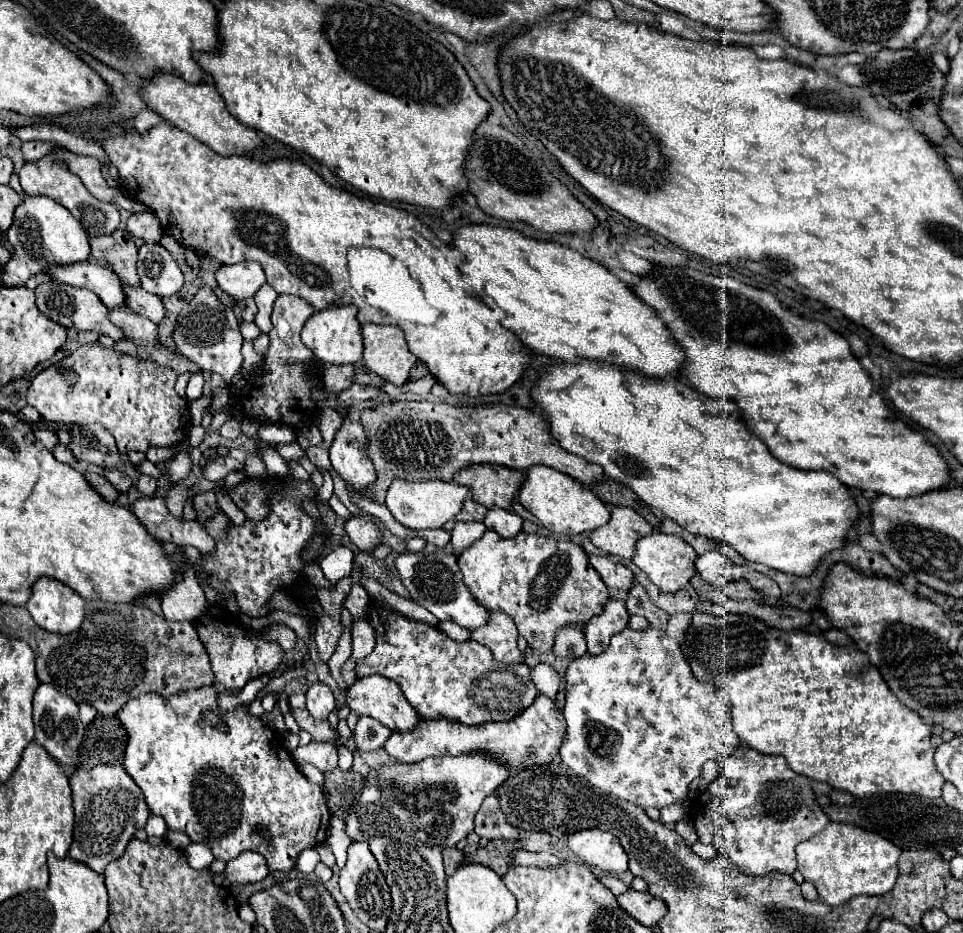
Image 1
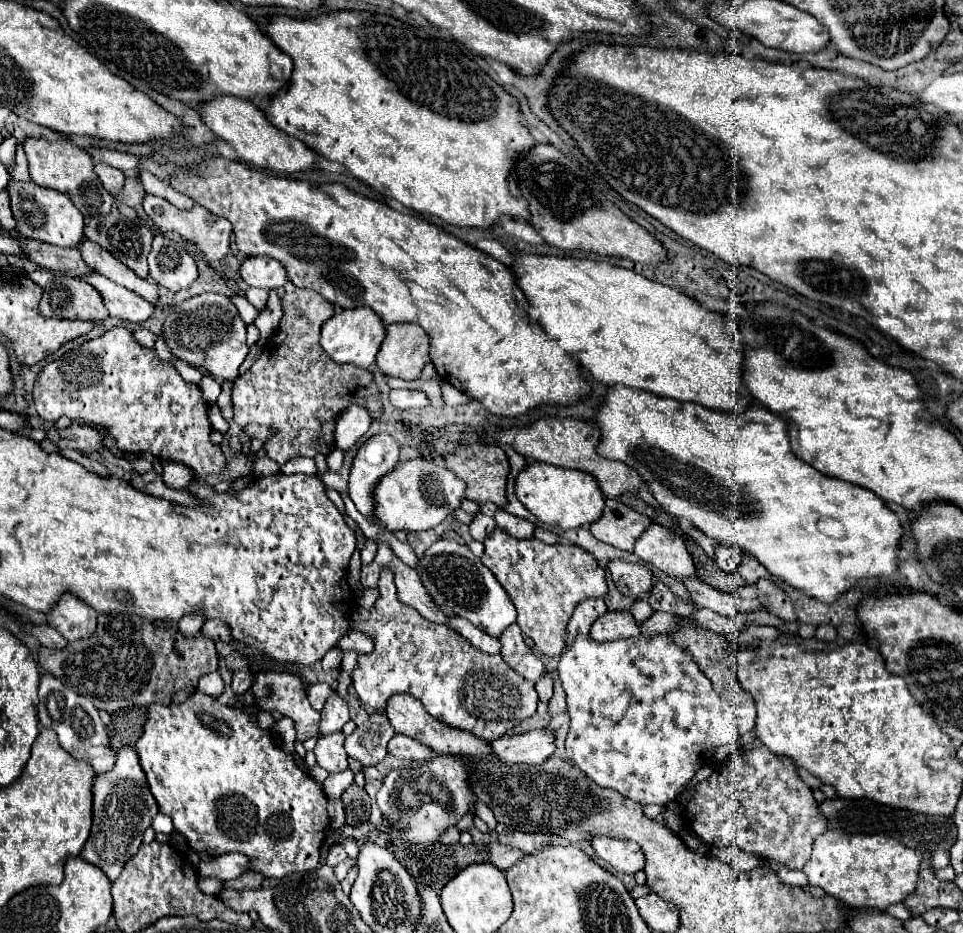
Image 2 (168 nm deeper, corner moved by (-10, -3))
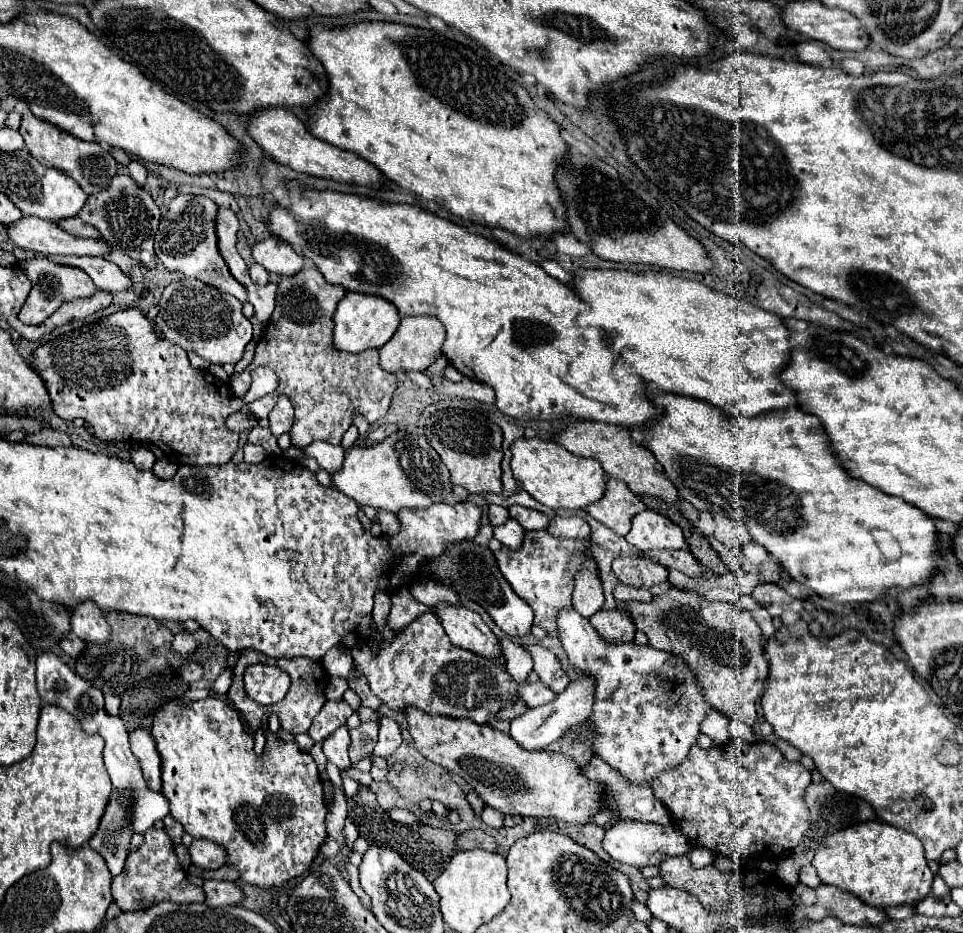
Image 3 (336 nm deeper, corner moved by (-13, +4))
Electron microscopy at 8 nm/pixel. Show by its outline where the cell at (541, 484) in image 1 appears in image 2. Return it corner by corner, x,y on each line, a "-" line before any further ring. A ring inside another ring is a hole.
538,461
528,463
516,477
516,497
544,525
560,531
590,525
596,519
600,519
604,509
604,495
598,487
598,481
590,473
562,469

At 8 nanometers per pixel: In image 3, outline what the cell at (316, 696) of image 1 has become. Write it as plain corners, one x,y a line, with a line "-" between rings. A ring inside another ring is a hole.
337,700
337,702
325,702
325,706
319,710
319,714
313,720
313,726
309,728
309,736
315,742
323,742
331,732
335,732
337,728
341,728
347,718
353,714
353,710
349,708
349,704
345,704
345,700

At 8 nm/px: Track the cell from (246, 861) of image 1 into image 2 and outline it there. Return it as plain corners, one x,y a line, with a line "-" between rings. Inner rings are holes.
224,853
212,861
200,861
196,871
200,871
200,877
218,877
220,881
230,881
248,871
248,863
250,861
246,861
246,857
240,853

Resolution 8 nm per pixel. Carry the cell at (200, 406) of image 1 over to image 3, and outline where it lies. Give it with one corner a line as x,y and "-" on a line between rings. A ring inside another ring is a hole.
305,266
297,274
285,276
279,282
277,306
275,306
275,312
273,312
271,320
266,325
265,336
257,343
257,352
255,352
253,362
243,372
233,374
231,380
229,380
233,394
237,398
243,398
247,394
247,390
249,390
249,376
251,376
251,372
255,368
269,366
277,374
277,378
279,378
277,390
273,390
271,394
267,394
263,398
257,398
255,402
247,404
247,408
249,408
249,412
255,418
267,416
271,412
271,408
275,406
277,398
281,394
285,394
291,400
293,408
295,408
295,422
293,422
293,428
289,432
291,434
291,444
295,448
297,446
299,448
305,448
305,446
309,446
309,444
313,444
317,440
329,442
333,446
339,446
343,434
351,426
351,414
353,412
359,412
371,424
379,422
387,414
387,408
389,408
393,390
397,388
397,378
391,372
385,372
379,366
379,352
377,350
365,350
361,354
349,354
349,352
339,352
339,350
333,348
333,344
331,344
331,338
333,338
333,320
331,320
331,316
335,312
337,302
343,296
345,296
345,288
327,284
325,278
317,272
315,266

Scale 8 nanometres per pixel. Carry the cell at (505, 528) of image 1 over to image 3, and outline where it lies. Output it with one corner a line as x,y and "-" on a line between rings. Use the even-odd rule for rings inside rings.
511,506
509,516
517,520
525,530
545,530
549,524
549,518
537,510
529,510
523,506

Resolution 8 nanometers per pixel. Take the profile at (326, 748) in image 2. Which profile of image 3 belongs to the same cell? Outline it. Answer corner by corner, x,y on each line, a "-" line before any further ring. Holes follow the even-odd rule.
347,726
335,730
329,738
323,740
323,754
339,770
347,770
351,766
347,750
349,750
349,730
347,730

